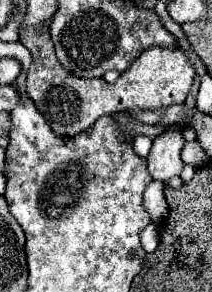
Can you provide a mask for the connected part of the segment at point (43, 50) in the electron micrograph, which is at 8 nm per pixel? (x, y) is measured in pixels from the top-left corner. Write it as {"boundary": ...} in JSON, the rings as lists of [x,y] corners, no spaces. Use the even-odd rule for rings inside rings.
{"boundary":[[[43,28],[39,32],[23,30],[19,40],[33,54],[33,62],[27,72],[27,94],[35,102],[37,110],[45,114],[45,120],[55,130],[55,134],[61,136],[75,136],[77,132],[91,128],[99,116],[117,114],[119,110],[121,112],[133,108],[157,110],[171,104],[183,104],[195,78],[195,68],[181,48],[151,46],[119,76],[115,84],[107,84],[103,78],[85,80],[69,74],[55,56],[49,30]],[[59,122],[67,122],[67,124],[59,124]]]}

